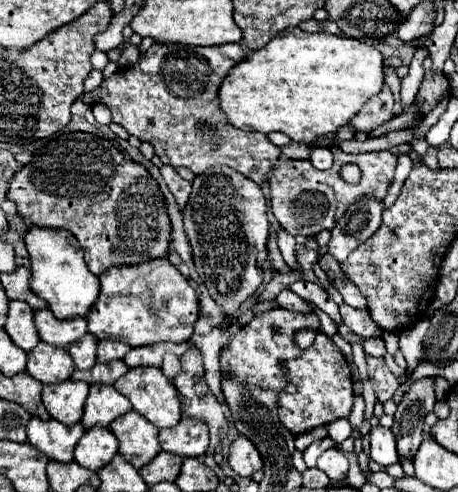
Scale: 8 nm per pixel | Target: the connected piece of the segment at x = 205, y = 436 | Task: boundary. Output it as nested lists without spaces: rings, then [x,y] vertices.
[[[183,418],[177,426],[159,430],[159,444],[165,452],[201,458],[209,448],[209,428],[201,420]]]

